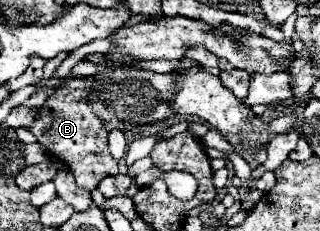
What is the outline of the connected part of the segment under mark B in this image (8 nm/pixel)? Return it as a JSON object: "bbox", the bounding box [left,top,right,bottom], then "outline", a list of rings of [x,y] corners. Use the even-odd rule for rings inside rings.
{"bbox":[28,92,120,190],"outline":[[[56,92],[46,98],[38,110],[38,118],[28,130],[36,136],[36,142],[46,148],[48,156],[62,162],[74,174],[76,184],[86,190],[94,190],[104,176],[120,172],[118,160],[114,160],[108,150],[106,124],[94,114],[90,100],[76,100],[72,94]]]}

